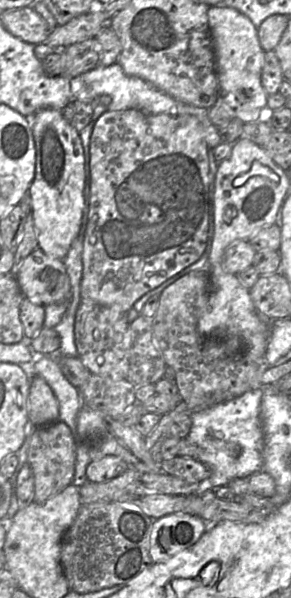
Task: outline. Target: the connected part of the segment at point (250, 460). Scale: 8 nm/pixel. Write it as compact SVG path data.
M264 388L253 389L190 415L191 428L186 439L198 446L198 460L209 466L213 488L227 486L232 479L248 478L263 469L264 434L260 420L263 391Z

